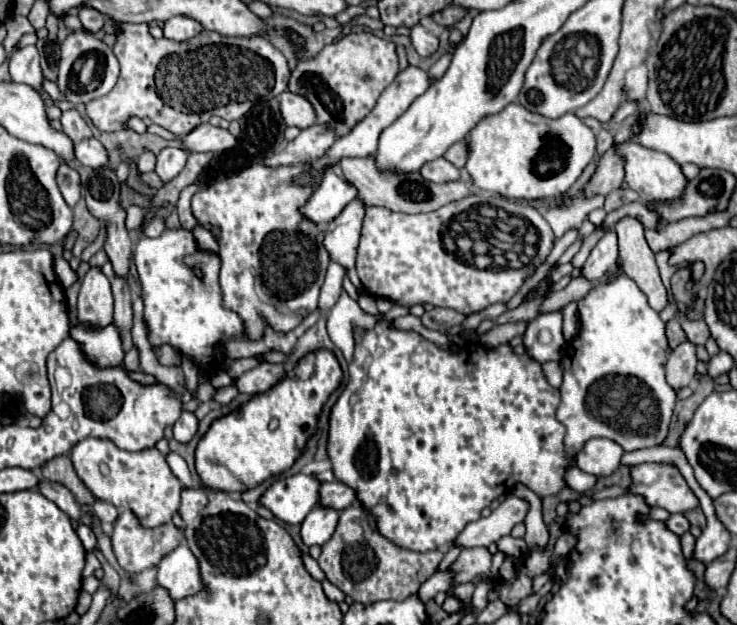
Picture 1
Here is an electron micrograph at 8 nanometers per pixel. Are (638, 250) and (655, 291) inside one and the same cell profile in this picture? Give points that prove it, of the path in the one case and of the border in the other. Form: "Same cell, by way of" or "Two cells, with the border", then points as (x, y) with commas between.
Same cell, by way of (642, 271)

